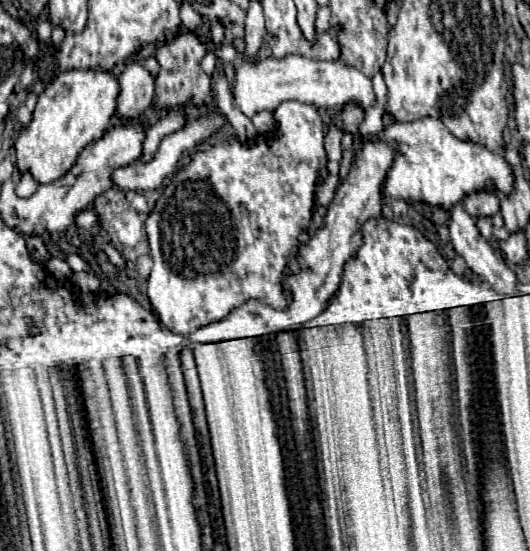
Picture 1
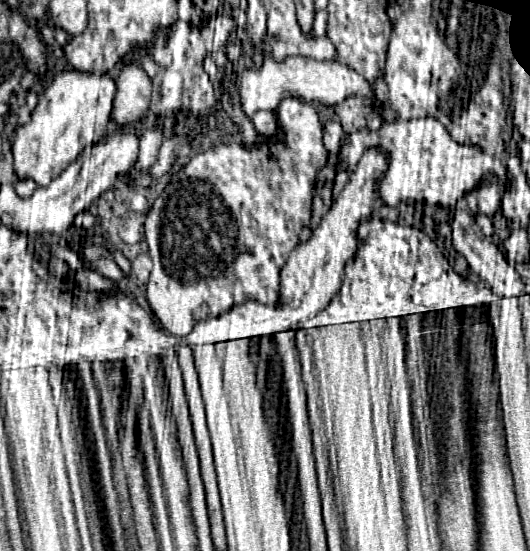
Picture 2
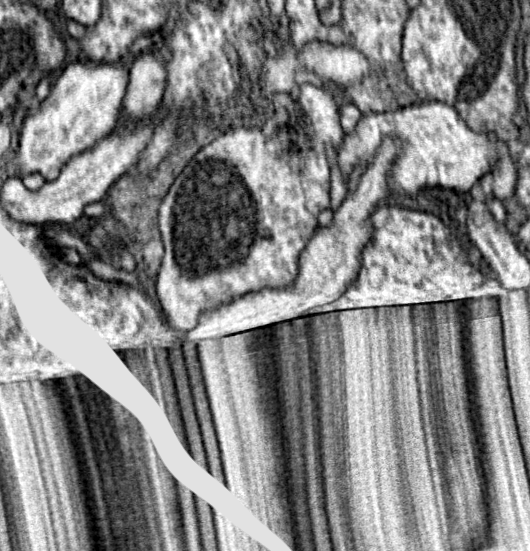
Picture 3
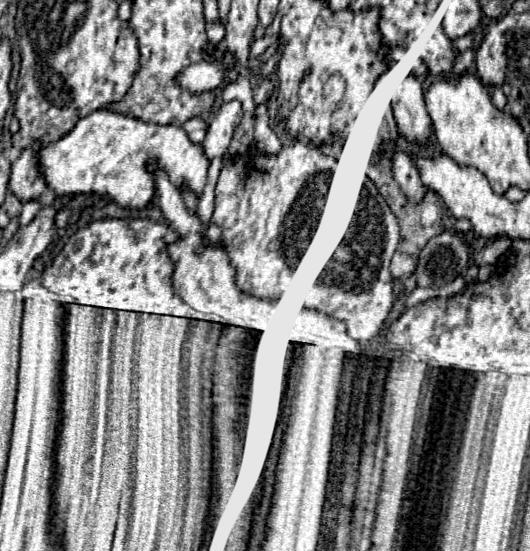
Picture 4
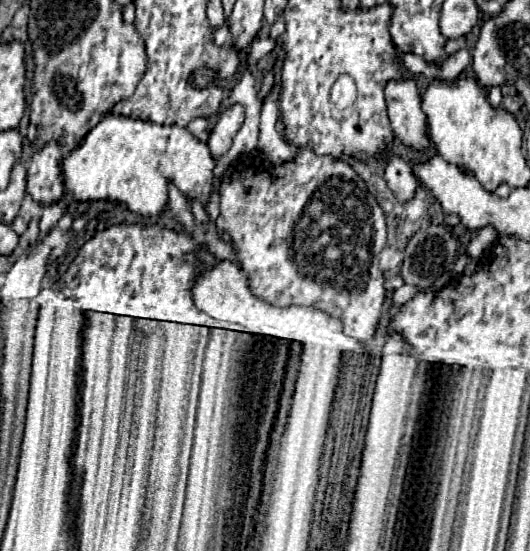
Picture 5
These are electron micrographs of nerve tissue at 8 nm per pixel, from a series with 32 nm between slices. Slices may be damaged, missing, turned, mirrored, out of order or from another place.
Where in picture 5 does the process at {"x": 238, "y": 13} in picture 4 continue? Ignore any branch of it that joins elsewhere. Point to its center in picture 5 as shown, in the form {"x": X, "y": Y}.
{"x": 245, "y": 20}

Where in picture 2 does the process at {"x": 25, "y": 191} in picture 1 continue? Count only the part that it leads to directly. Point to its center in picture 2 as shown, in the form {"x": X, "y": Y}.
{"x": 26, "y": 188}

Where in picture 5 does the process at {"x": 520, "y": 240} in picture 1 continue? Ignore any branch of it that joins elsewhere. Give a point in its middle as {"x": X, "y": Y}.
{"x": 2, "y": 241}

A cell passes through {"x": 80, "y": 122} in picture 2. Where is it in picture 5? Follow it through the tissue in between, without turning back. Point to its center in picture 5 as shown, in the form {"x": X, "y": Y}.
{"x": 467, "y": 131}

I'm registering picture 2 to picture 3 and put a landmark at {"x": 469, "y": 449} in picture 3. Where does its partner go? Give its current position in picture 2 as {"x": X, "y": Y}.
{"x": 457, "y": 460}

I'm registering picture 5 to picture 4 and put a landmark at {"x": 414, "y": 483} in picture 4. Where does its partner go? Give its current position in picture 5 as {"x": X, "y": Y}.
{"x": 402, "y": 478}

